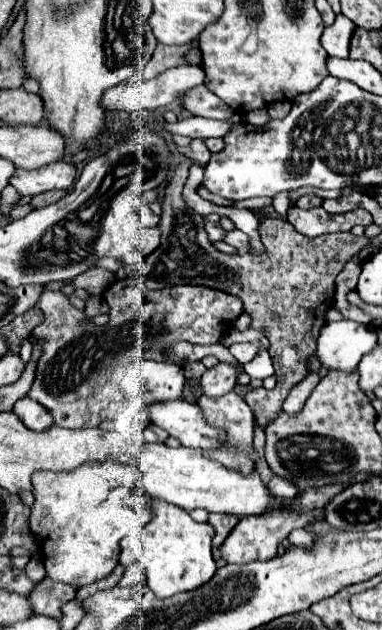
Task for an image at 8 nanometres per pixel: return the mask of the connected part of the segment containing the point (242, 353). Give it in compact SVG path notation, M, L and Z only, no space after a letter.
M237 343L237 345L229 345L229 353L239 361L239 363L247 363L255 357L259 345L255 343Z

